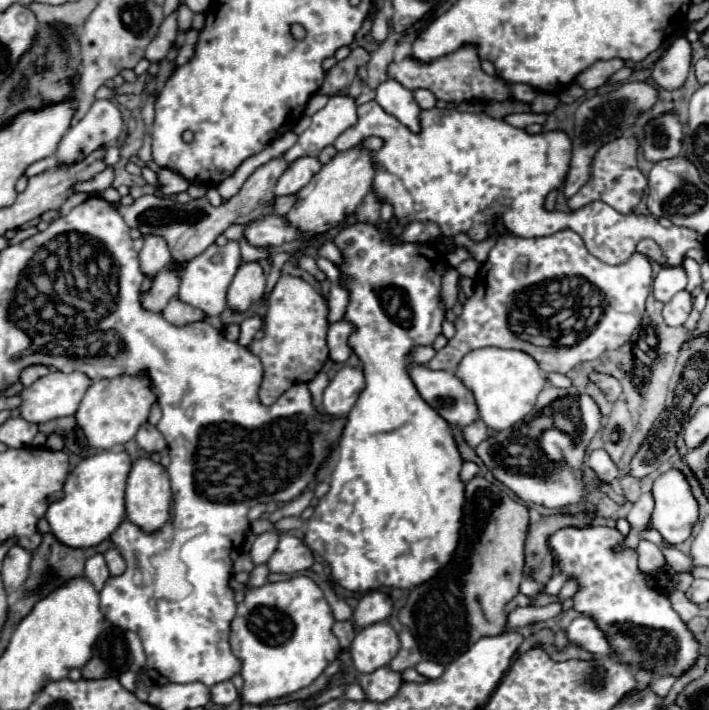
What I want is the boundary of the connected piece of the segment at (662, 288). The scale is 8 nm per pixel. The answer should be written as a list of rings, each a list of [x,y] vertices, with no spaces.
[[[681,266],[677,268],[661,268],[653,280],[653,296],[659,302],[669,302],[677,292],[685,290],[687,276]]]

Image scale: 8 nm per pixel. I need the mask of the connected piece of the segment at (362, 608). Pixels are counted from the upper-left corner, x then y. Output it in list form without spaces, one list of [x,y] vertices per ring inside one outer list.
[[[373,590],[373,592],[367,592],[359,600],[355,614],[353,614],[353,622],[357,628],[365,628],[369,624],[385,620],[391,612],[393,612],[391,598],[379,590]]]

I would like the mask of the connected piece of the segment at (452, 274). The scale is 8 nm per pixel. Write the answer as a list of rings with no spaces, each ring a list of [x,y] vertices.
[[[449,268],[445,272],[441,296],[445,300],[445,306],[453,308],[453,304],[457,302],[457,296],[459,296],[459,272],[457,272],[457,268]]]

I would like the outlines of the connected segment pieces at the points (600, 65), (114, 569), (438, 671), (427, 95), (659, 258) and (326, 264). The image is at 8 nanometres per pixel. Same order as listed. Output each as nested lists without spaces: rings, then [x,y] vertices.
[[[599,60],[591,68],[587,68],[587,72],[579,74],[575,78],[575,82],[579,86],[583,86],[585,90],[595,90],[595,88],[603,86],[607,82],[607,78],[611,74],[615,74],[619,68],[623,68],[623,60]]]
[[[109,548],[103,556],[105,556],[105,562],[107,562],[109,572],[111,572],[113,576],[117,576],[119,572],[123,572],[123,568],[125,568],[125,560],[123,560],[123,556],[121,556],[115,548]]]
[[[419,662],[415,666],[415,670],[427,678],[439,678],[443,674],[443,666],[435,664],[435,662]]]
[[[415,90],[413,94],[415,94],[417,104],[419,104],[423,110],[433,108],[433,106],[435,106],[435,102],[437,102],[437,98],[435,98],[435,96],[433,96],[429,90]]]
[[[641,240],[641,242],[637,244],[637,252],[639,252],[639,254],[645,254],[649,260],[653,260],[653,262],[657,262],[657,264],[661,264],[661,266],[669,266],[665,254],[661,252],[661,248],[659,248],[653,240]]]
[[[315,258],[315,264],[327,276],[327,280],[331,280],[331,282],[341,280],[341,272],[339,272],[339,268],[331,260],[327,260],[327,258]]]

